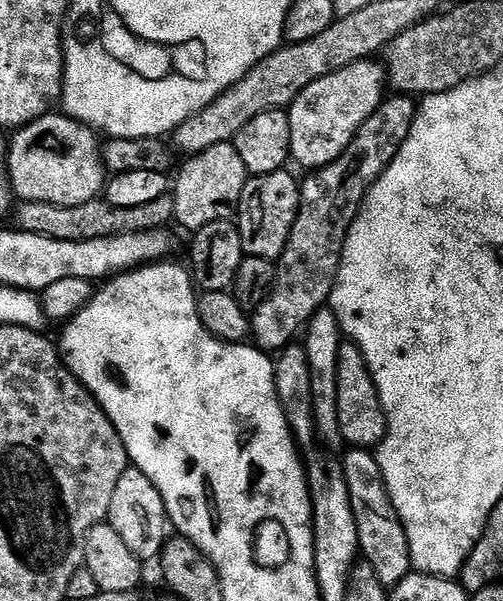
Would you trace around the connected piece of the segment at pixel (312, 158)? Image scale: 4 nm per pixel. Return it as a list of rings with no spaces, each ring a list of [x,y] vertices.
[[[379,61],[354,63],[305,92],[311,98],[303,111],[303,163],[307,167],[327,167],[335,163],[351,147],[359,130],[380,114],[384,106],[383,86],[389,83],[389,75]]]

